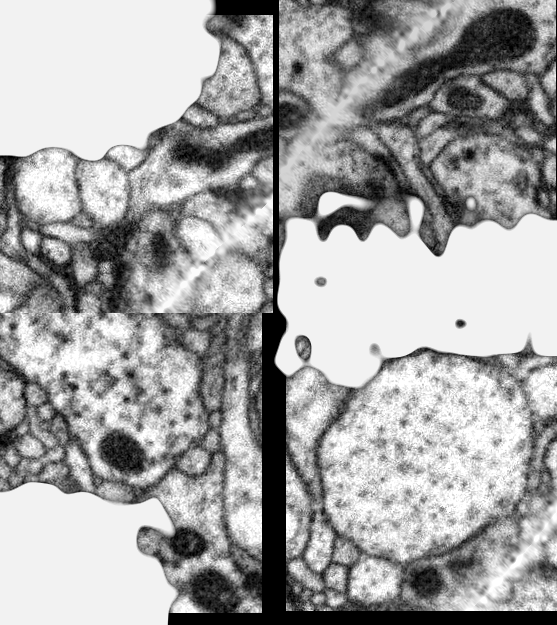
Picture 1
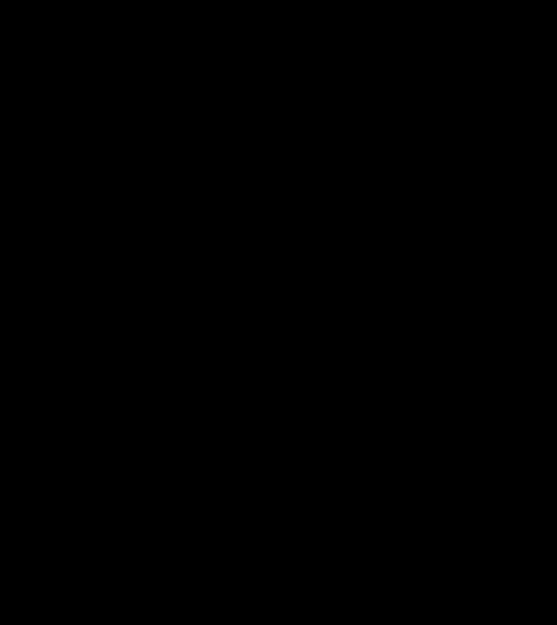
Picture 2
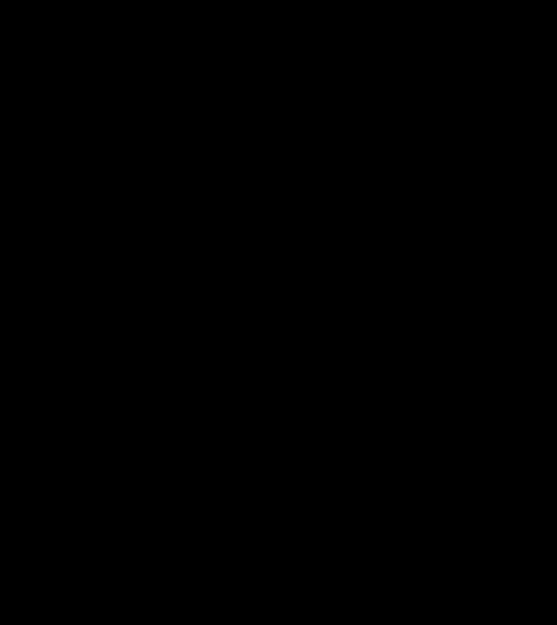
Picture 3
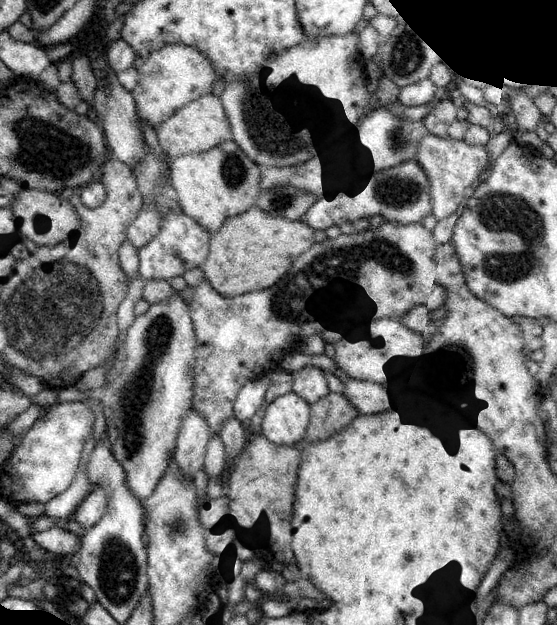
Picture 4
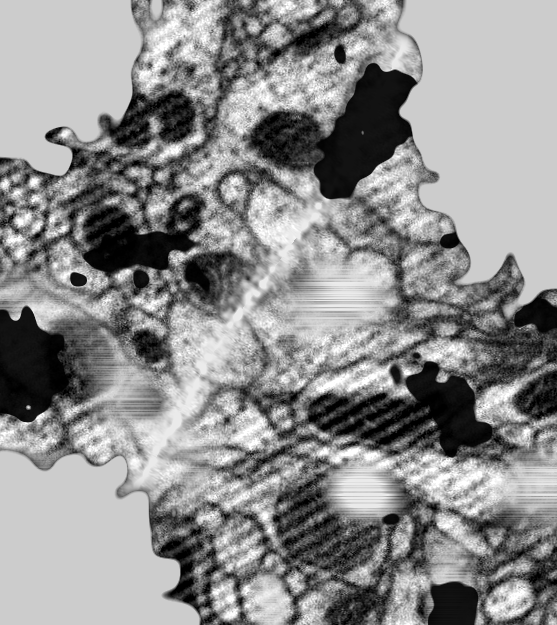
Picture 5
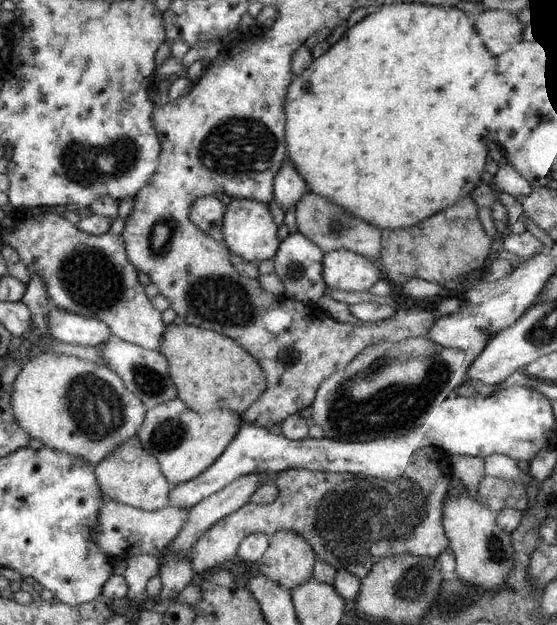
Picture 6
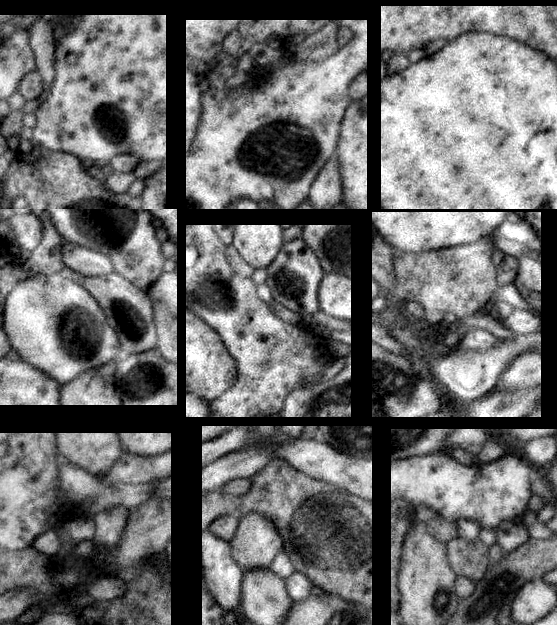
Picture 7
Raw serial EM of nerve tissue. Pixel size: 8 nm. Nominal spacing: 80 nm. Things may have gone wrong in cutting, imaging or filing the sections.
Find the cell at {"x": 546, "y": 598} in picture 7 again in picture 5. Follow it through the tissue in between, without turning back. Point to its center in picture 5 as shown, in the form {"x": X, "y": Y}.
{"x": 508, "y": 602}

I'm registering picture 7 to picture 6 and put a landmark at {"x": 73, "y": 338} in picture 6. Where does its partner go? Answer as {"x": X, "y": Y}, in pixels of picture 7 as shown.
{"x": 73, "y": 265}

